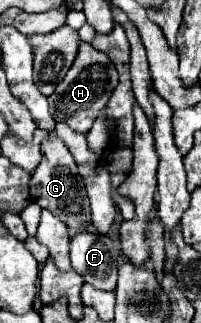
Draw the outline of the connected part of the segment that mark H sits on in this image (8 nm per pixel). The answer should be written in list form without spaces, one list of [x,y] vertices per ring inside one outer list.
[[[79,43],[79,53],[67,71],[65,79],[57,85],[55,93],[49,97],[49,113],[55,121],[67,123],[77,133],[87,133],[91,125],[95,123],[95,117],[99,117],[101,109],[107,105],[113,89],[117,87],[117,71],[111,63],[111,59],[93,49],[89,43]]]

